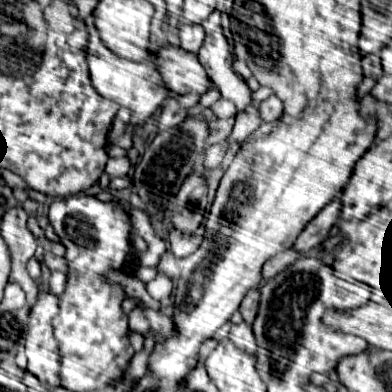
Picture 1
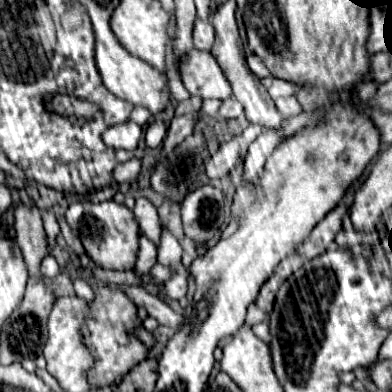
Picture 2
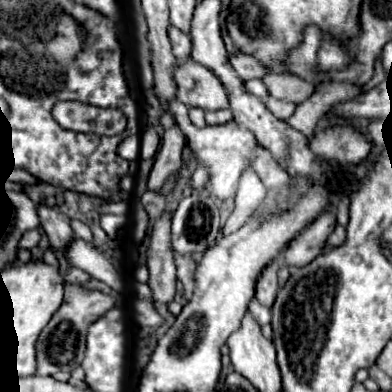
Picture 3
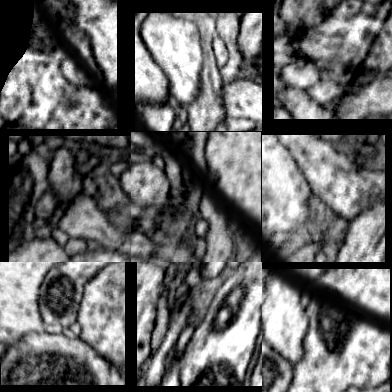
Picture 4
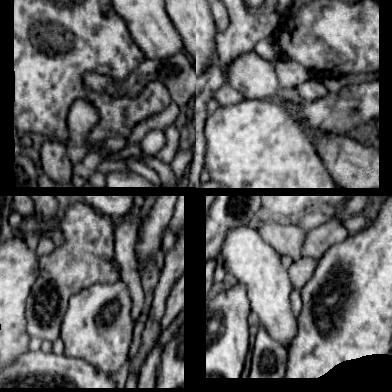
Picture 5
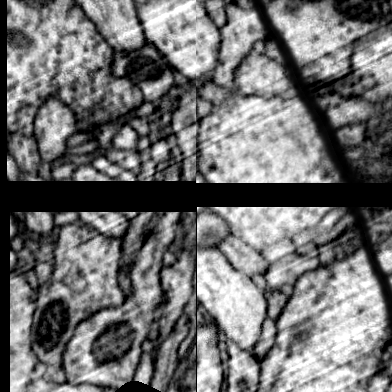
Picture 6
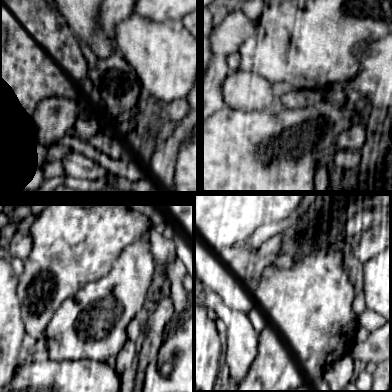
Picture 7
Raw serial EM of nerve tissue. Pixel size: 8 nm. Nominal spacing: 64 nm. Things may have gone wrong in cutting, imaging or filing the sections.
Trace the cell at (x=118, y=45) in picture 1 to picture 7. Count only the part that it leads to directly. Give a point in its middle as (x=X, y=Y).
(x=166, y=57)

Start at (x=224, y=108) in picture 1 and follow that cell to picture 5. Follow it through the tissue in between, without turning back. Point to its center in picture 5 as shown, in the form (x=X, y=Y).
(x=227, y=96)

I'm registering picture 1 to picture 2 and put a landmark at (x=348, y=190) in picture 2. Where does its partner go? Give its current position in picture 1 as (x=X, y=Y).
(x=333, y=193)

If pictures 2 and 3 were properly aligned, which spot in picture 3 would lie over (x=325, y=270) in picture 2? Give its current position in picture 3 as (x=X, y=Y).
(x=327, y=271)

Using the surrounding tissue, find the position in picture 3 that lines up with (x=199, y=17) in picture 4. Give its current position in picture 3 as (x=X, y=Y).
(x=152, y=7)

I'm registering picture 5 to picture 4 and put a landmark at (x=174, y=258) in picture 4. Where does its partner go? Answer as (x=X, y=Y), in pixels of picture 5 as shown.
(x=144, y=278)

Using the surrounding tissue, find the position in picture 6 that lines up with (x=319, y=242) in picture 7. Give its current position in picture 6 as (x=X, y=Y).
(x=352, y=249)

